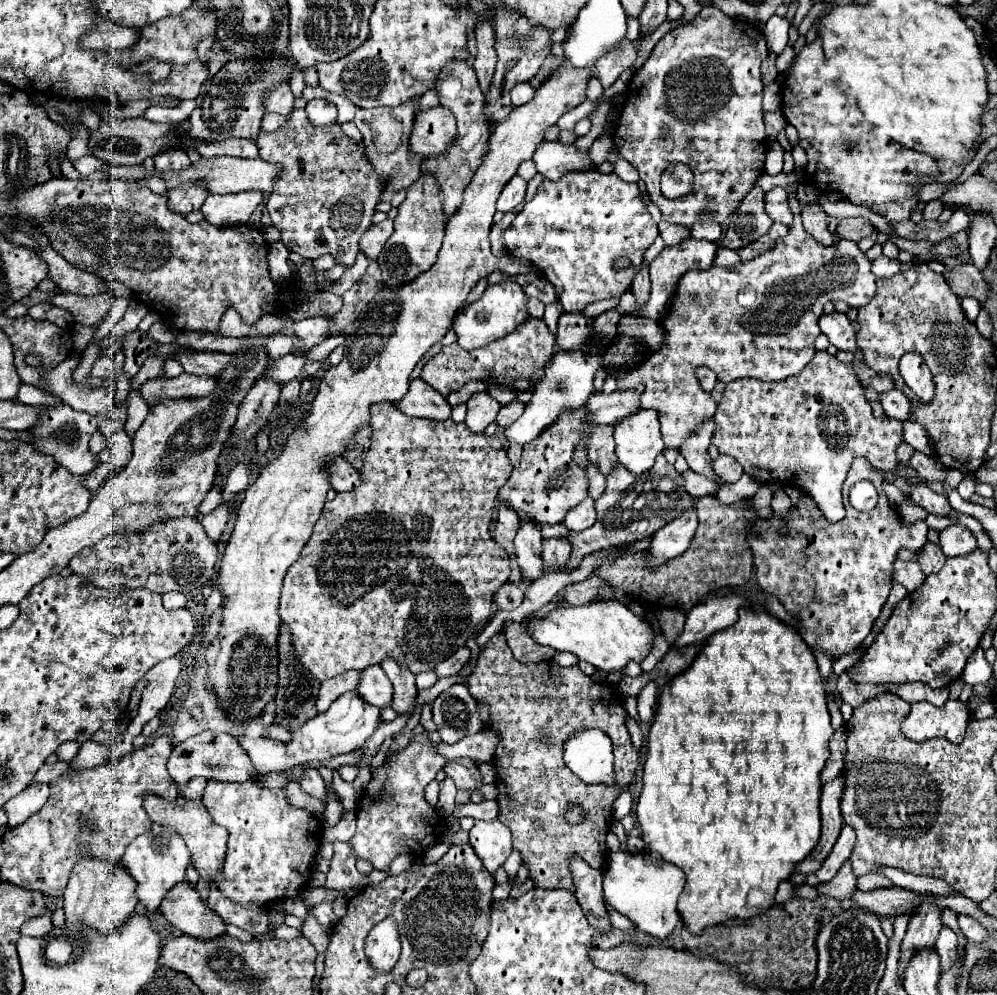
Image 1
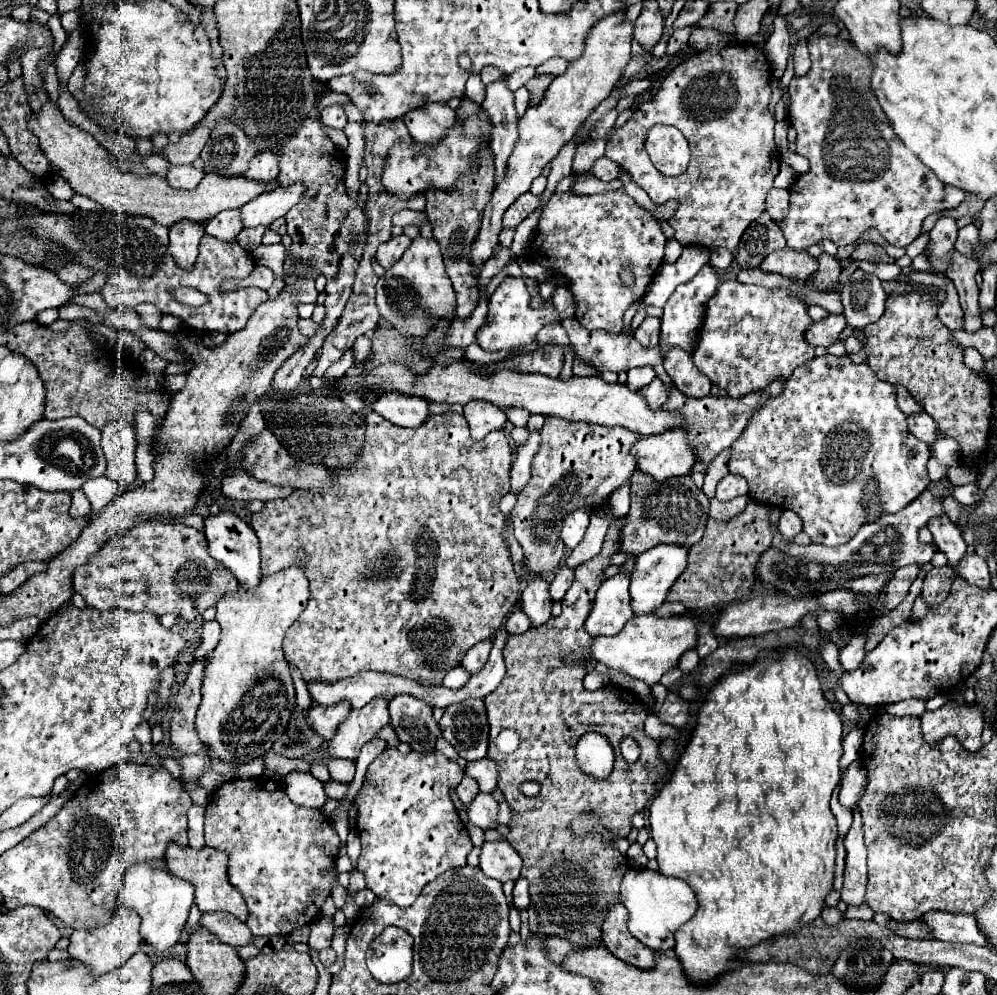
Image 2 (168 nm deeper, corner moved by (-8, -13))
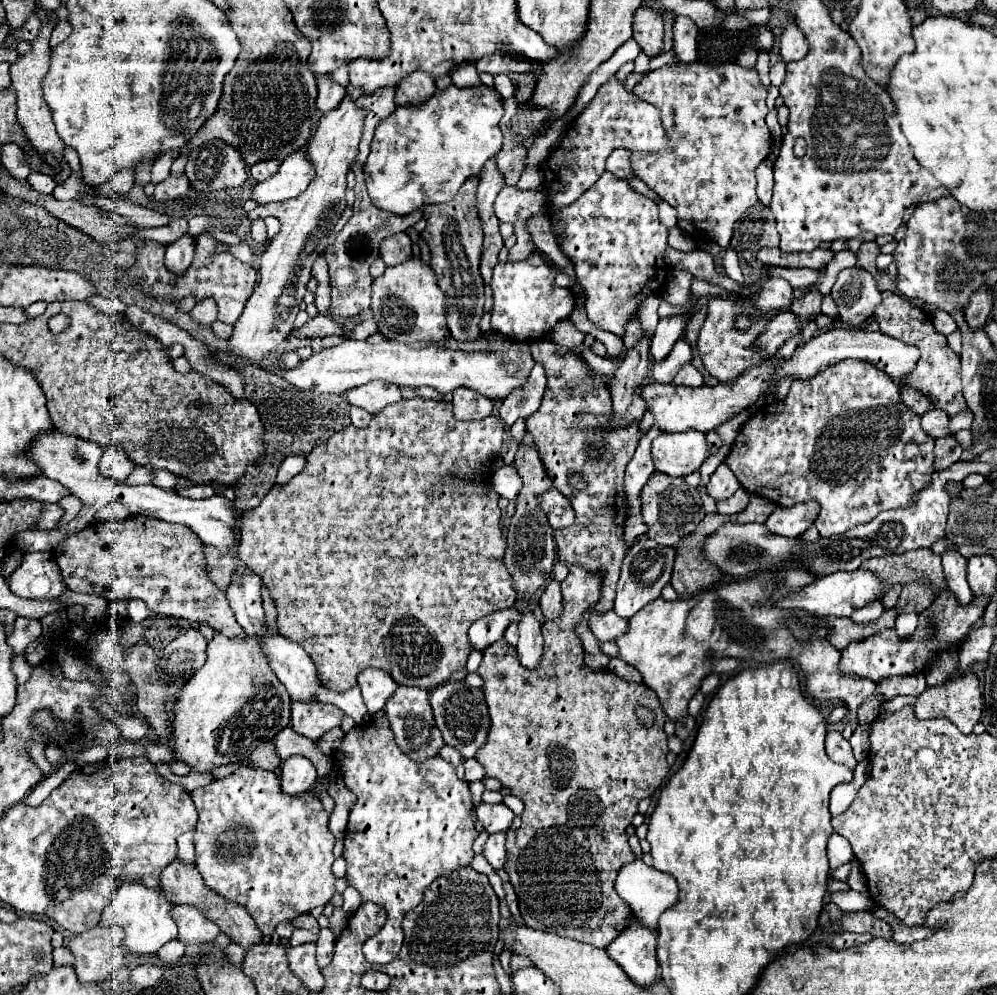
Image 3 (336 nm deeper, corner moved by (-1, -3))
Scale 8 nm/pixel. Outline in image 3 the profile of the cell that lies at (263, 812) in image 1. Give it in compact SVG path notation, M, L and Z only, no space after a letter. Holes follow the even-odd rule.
M241 768L223 780L213 780L203 788L193 790L191 798L199 812L193 840L197 854L195 866L205 880L205 886L243 906L265 936L273 934L279 922L291 922L297 916L327 904L335 894L335 876L331 872L335 838L329 832L329 814L315 794L283 794L279 778L273 772Z

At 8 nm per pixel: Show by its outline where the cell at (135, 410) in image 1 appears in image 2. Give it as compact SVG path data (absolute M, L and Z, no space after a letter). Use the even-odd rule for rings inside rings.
M100 476L100 478L92 478L82 486L84 494L88 496L88 500L92 502L92 510L98 512L102 508L106 508L122 490L120 486L108 478L108 476Z

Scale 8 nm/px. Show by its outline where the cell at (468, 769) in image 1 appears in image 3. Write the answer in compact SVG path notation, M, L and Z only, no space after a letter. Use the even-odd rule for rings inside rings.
M483 802L477 806L477 818L489 834L495 834L495 832L507 832L513 824L515 814L505 804L485 804Z

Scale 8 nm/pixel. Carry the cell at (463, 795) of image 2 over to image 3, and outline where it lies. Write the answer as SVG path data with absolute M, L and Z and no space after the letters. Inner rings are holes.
M475 758L465 760L465 776L467 776L467 780L469 780L469 782L483 780L483 776L485 776L485 768L483 768Z

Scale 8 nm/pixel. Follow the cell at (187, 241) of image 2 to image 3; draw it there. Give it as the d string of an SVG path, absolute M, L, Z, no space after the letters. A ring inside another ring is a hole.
M185 234L181 240L169 244L167 252L165 252L167 270L177 276L185 274L193 262L193 250L195 250L195 246L193 246L193 238L189 234Z

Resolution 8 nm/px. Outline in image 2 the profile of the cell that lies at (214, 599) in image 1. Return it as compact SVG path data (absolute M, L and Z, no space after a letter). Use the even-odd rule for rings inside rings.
M216 620L204 622L202 642L200 642L200 648L194 652L196 660L204 660L204 658L210 658L212 650L214 650L214 648L216 648L216 644L218 644L218 638L220 638L220 624L218 624Z

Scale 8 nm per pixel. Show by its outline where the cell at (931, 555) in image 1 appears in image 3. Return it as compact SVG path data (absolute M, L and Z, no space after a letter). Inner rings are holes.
M905 584L903 592L897 600L897 614L899 612L917 612L921 614L925 608L933 604L933 590L923 584Z

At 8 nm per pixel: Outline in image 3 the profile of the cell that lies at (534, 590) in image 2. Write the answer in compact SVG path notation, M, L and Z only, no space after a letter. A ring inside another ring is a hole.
M523 612L523 620L519 624L519 644L517 644L517 656L523 668L533 670L539 666L543 656L543 636L541 636L541 624L535 620L531 612Z

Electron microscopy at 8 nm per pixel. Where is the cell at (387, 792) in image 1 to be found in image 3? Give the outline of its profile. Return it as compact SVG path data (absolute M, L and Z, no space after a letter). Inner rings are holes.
M387 718L379 722L371 720L367 724L357 724L343 736L343 742L333 752L331 760L341 774L345 786L357 796L355 804L349 810L349 822L345 832L345 882L361 894L363 902L375 902L387 912L387 922L383 930L379 930L373 938L365 942L363 954L373 964L387 964L389 960L397 958L401 940L404 940L401 932L403 916L423 900L429 884L441 876L449 876L449 872L469 866L475 856L471 846L479 832L475 830L475 824L471 820L473 802L469 784L459 780L455 768L441 756L429 758L425 762L413 762L407 754L403 754L395 744L395 736Z

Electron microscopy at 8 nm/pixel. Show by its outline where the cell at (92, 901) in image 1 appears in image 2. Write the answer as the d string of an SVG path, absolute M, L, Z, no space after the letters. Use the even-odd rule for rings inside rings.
M118 904L114 908L114 914L110 916L110 920L104 926L74 930L74 934L70 936L68 952L72 958L84 962L92 970L92 974L96 974L96 976L106 974L108 970L120 968L132 954L136 954L136 950L140 950L142 938L140 938L138 928L140 928L140 916L134 910L126 908L124 904Z

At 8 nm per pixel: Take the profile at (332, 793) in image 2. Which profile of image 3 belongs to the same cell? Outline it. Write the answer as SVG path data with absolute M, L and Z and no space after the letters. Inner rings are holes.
M291 726L283 728L273 740L273 746L275 746L275 752L279 754L281 760L287 760L289 756L295 756L295 754L301 754L301 756L307 756L315 768L317 768L317 774L319 776L329 776L331 772L331 758L325 756L317 744L297 732L293 732Z

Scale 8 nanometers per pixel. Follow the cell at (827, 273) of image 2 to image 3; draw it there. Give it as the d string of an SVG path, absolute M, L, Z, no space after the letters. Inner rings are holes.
M819 292L805 294L801 300L795 300L795 302L791 304L791 312L793 312L803 324L807 324L811 318L817 318L817 314L821 314L821 294L819 294Z

